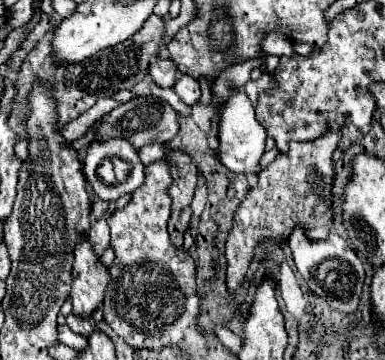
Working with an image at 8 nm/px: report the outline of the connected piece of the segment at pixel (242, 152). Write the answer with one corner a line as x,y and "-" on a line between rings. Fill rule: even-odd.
232,91
230,97
224,101
220,109
220,121
218,121
218,159
224,167
228,167
234,173
248,173
254,171
258,173
258,161
264,153
264,141
266,141
266,131
264,127
256,121
254,115
254,105
250,103
248,95
244,91

